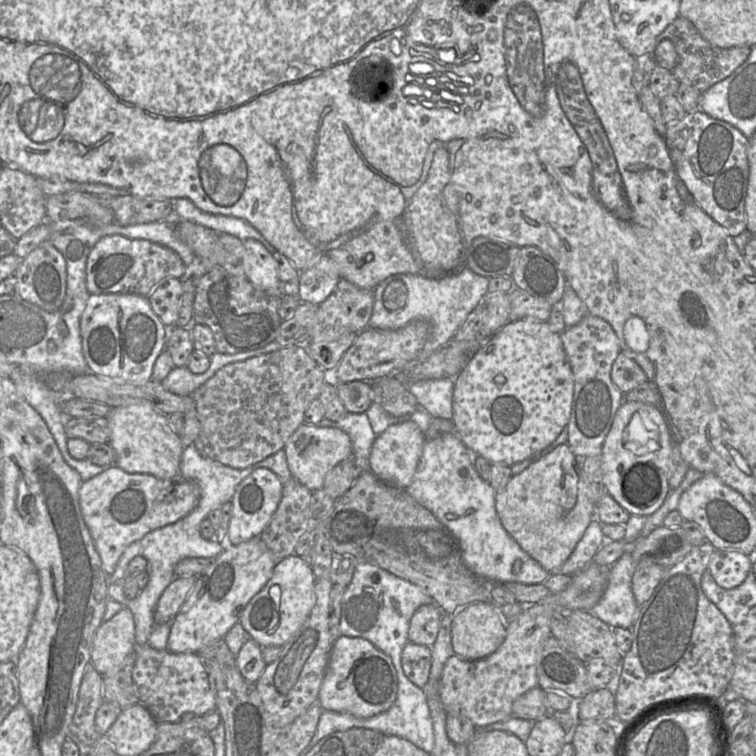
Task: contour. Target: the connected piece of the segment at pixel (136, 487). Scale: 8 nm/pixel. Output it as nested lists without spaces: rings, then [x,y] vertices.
[[[116,465],[108,466],[93,478],[83,481],[79,489],[79,501],[82,516],[100,555],[103,570],[112,575],[126,548],[142,539],[155,529],[173,524],[187,516],[199,503],[200,489],[192,481],[182,476],[162,480],[150,474],[128,473]]]

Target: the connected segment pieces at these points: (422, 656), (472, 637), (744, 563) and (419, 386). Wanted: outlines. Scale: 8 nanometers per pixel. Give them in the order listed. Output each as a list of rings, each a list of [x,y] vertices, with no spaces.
[[[407,642],[402,650],[401,665],[405,676],[417,687],[423,689],[431,669],[430,648]]]
[[[474,602],[460,607],[451,623],[451,644],[455,655],[465,660],[480,660],[494,653],[503,643],[506,626],[497,605],[492,602]]]
[[[716,550],[711,556],[708,570],[720,587],[733,589],[746,579],[752,562],[753,556],[738,550]]]
[[[454,378],[410,381],[407,388],[430,416],[452,419]]]

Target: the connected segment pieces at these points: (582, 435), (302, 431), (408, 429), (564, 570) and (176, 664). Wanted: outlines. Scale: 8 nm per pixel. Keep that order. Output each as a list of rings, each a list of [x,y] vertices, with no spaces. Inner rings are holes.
[[[587,314],[574,326],[566,327],[560,337],[574,376],[574,396],[568,422],[568,441],[576,456],[601,455],[615,415],[625,400],[612,382],[612,365],[620,353],[618,338],[604,319]]]
[[[304,423],[290,436],[283,449],[292,477],[310,491],[321,489],[326,475],[353,453],[351,439],[343,430]]]
[[[412,420],[389,426],[378,435],[369,456],[369,470],[381,481],[406,489],[412,482],[426,441],[424,433]]]
[[[597,519],[591,521],[572,554],[561,566],[561,574],[573,575],[593,561],[598,550],[607,541],[602,531],[602,525]]]
[[[144,644],[136,645],[135,654],[132,679],[137,687],[140,703],[158,723],[178,722],[187,712],[204,715],[216,709],[214,679],[197,653],[173,653],[167,649],[156,650]]]

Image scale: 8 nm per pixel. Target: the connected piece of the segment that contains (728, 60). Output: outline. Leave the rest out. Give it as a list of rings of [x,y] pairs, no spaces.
[[[681,16],[672,21],[655,39],[655,43],[669,39],[674,44],[677,53],[677,63],[671,69],[679,83],[694,86],[700,93],[705,92],[715,83],[730,76],[748,58],[751,47],[734,46],[721,48],[712,45],[697,30],[694,24]]]

